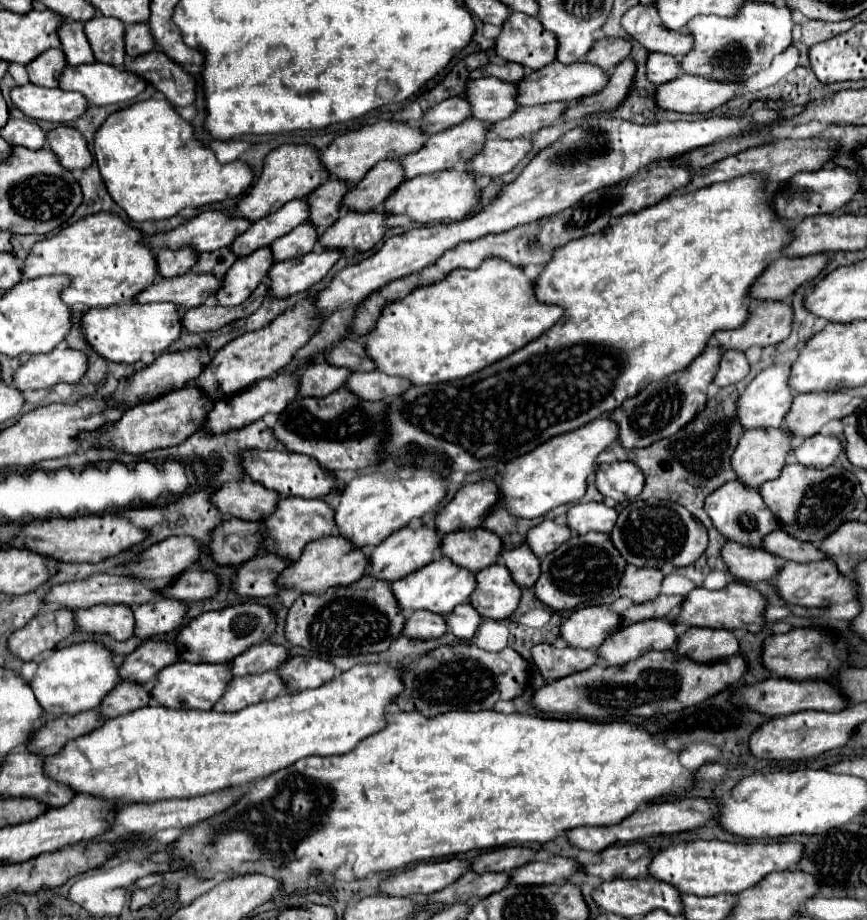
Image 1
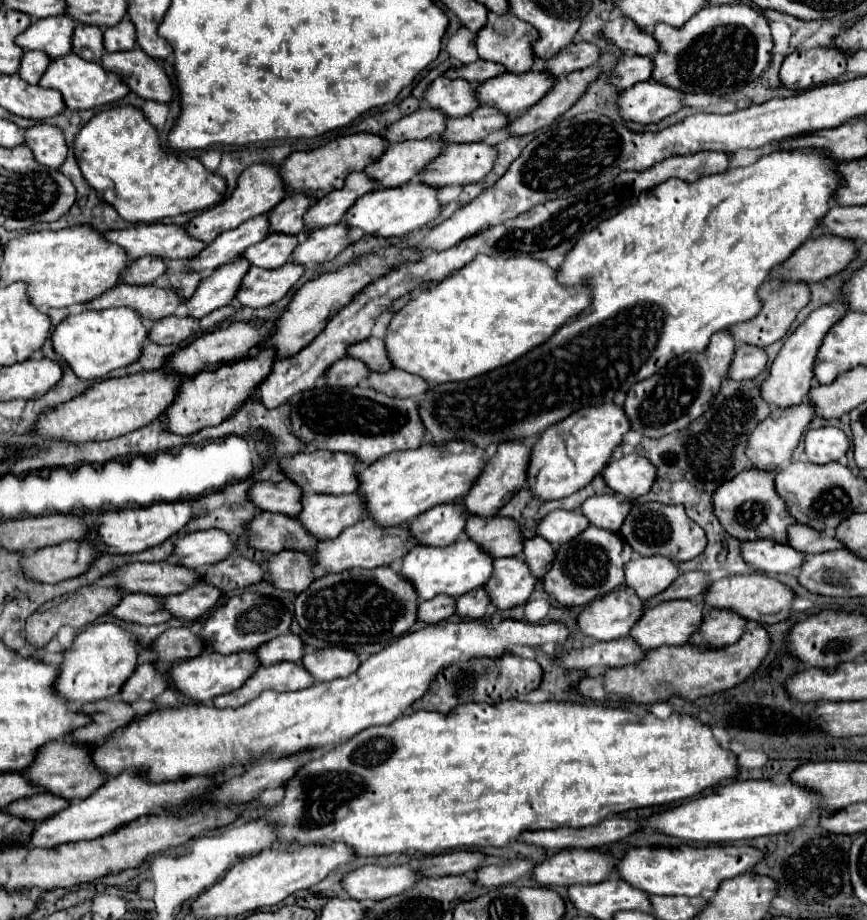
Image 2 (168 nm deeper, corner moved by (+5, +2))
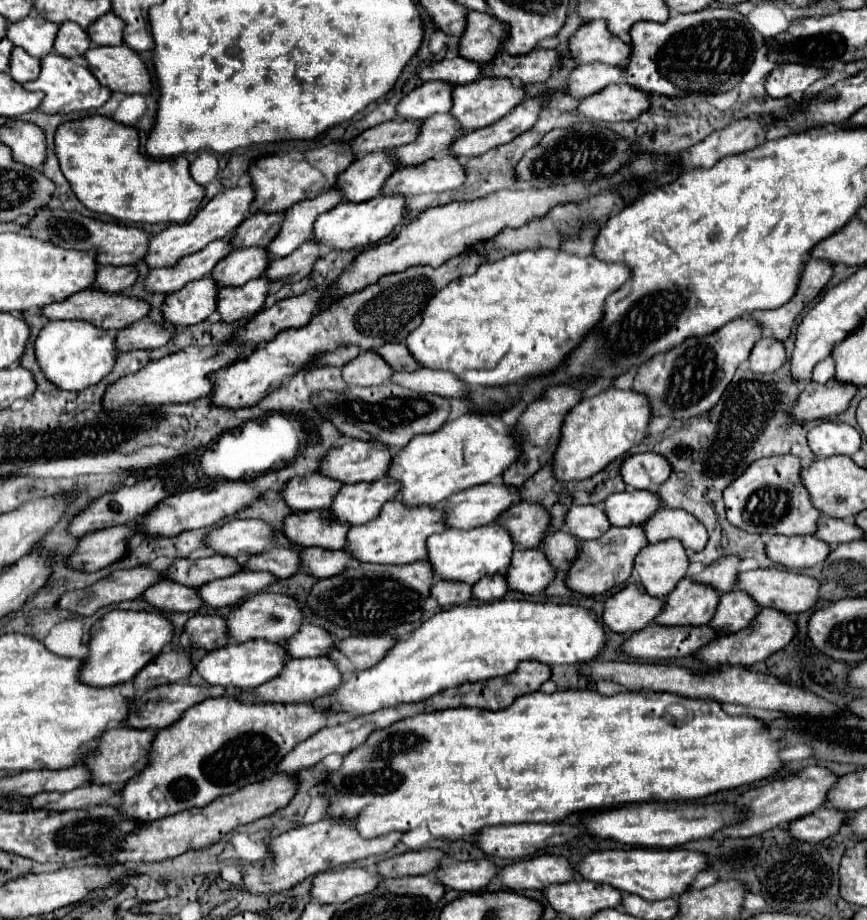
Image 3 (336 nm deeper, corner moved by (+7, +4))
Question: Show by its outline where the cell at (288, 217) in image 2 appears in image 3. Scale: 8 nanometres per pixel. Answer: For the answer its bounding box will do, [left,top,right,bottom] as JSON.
[232,212,284,248]

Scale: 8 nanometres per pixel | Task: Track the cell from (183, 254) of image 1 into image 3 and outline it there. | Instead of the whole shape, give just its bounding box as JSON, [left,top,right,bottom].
[94,266,138,292]

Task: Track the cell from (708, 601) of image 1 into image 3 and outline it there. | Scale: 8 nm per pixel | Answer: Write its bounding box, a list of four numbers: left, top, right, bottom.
[738,568,818,614]

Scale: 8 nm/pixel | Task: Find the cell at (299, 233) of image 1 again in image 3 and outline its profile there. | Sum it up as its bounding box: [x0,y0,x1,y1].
[212,246,270,286]

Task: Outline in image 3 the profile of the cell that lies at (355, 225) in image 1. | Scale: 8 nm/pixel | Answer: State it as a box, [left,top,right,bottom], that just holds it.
[266,240,320,282]

